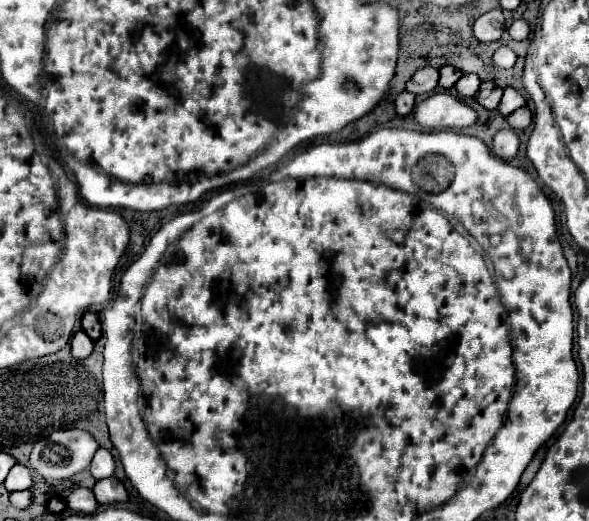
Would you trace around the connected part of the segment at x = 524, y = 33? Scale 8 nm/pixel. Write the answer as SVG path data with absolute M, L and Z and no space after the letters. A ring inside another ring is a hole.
M516 19L516 21L510 25L508 33L510 33L510 37L512 37L514 41L524 41L524 39L528 37L528 33L530 33L530 25L528 25L528 21L524 21L524 19Z

